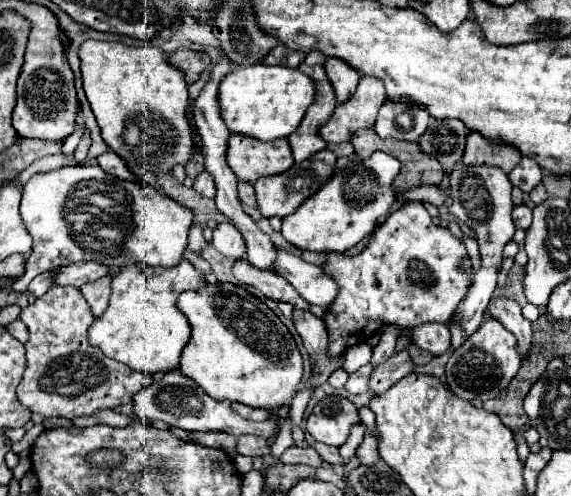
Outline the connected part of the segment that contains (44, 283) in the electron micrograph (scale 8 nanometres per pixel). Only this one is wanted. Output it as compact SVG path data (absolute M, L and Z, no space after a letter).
M48 271L48 273L42 273L42 275L38 275L32 283L30 283L30 287L28 287L28 291L32 291L36 297L42 297L48 289L50 289L50 285L54 283L54 271Z

